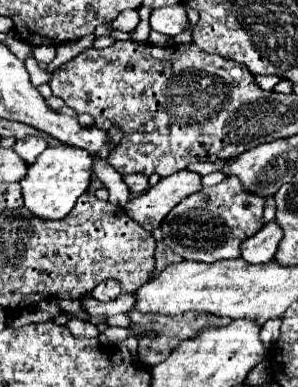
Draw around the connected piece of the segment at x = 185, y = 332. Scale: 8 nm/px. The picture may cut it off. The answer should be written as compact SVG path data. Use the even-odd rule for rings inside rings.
M136 310L128 312L132 320L132 330L136 334L144 334L156 330L156 338L140 338L138 340L138 356L146 366L156 366L168 358L168 354L184 340L190 340L210 328L210 320L206 314L182 314L182 316L160 316L160 314L136 314Z

